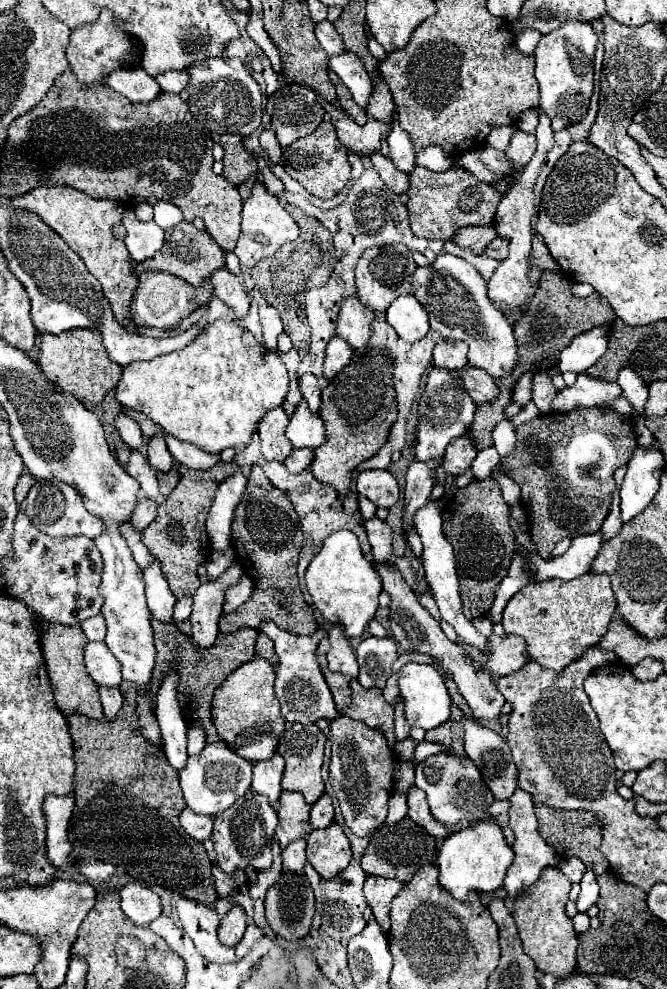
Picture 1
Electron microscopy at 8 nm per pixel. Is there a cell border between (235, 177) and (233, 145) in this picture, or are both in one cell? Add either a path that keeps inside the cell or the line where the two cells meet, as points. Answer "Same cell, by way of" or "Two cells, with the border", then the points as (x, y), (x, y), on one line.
Same cell, by way of (241, 162)

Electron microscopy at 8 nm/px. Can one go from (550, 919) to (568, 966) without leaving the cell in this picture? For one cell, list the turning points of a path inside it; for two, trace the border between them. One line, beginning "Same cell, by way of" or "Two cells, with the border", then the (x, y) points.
Same cell, by way of (559, 941), (558, 958)

